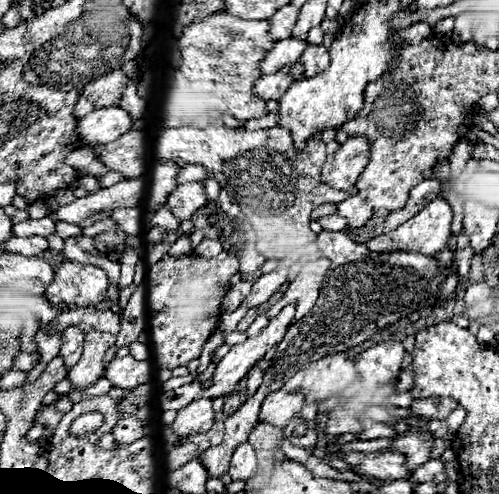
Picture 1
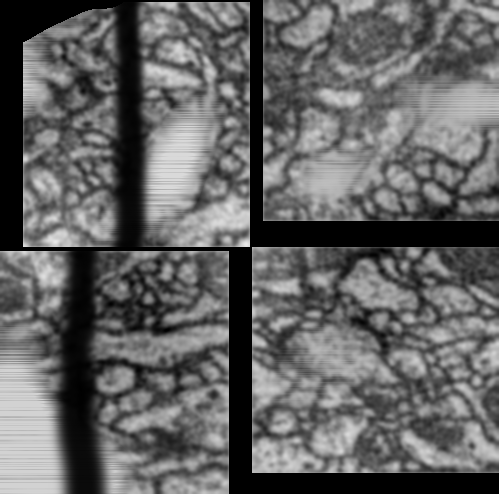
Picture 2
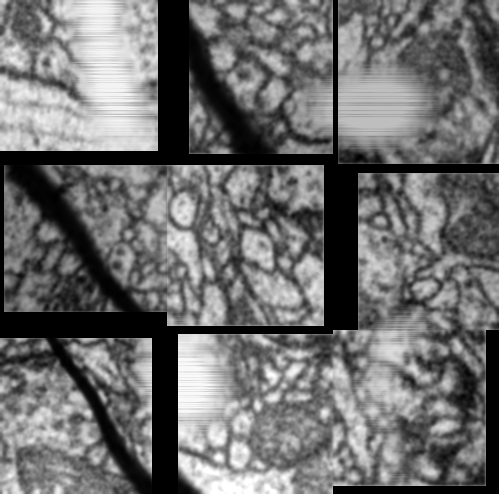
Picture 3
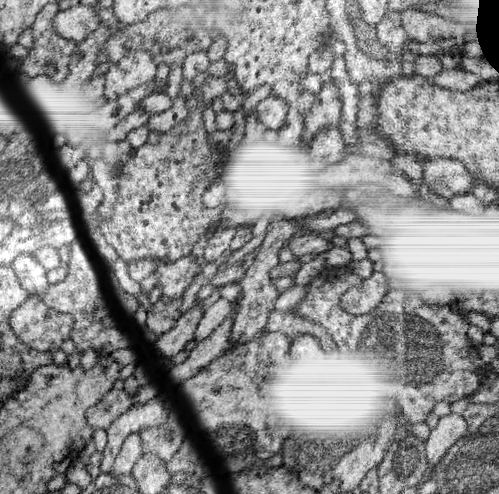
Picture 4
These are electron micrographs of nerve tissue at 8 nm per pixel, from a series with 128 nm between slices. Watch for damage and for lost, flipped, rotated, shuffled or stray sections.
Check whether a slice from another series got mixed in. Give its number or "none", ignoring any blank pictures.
none

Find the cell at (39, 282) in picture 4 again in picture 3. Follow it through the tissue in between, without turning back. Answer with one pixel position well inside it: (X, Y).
(445, 299)

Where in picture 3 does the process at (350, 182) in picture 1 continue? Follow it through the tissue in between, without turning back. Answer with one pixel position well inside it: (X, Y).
(400, 2)

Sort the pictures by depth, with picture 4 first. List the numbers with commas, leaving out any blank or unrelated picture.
4, 1, 3, 2

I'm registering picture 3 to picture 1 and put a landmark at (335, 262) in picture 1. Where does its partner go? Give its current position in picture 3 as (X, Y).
(453, 248)

